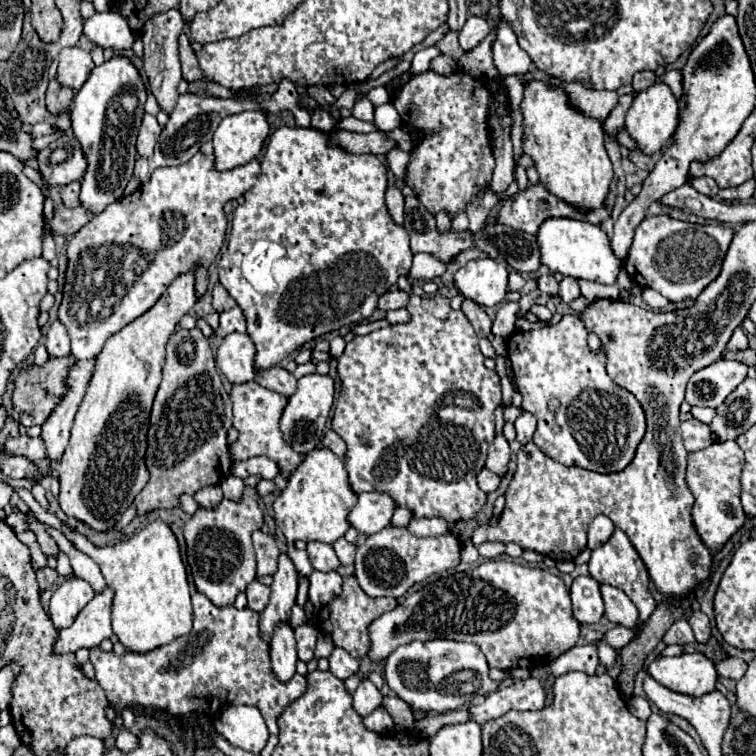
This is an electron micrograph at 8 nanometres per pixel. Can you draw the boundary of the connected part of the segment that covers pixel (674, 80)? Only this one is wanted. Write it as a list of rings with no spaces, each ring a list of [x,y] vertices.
[[[679,70],[665,72],[665,74],[661,76],[661,82],[665,82],[665,84],[671,88],[671,92],[673,92],[677,98],[681,98],[683,88],[681,88],[681,72],[679,72]]]

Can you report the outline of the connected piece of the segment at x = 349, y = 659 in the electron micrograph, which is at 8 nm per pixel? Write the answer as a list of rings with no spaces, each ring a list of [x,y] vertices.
[[[335,648],[329,656],[329,662],[331,662],[331,672],[339,680],[347,680],[349,676],[359,672],[359,662],[349,652],[345,652],[343,648]]]

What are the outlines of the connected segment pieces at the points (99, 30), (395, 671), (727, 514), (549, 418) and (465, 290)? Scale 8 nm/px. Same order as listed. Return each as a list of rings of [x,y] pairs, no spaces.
[[[113,10],[95,14],[89,20],[85,20],[83,34],[95,46],[109,48],[113,52],[127,52],[133,48],[135,42],[135,36],[129,30],[125,18]]]
[[[445,638],[427,642],[413,640],[393,650],[385,660],[385,680],[389,688],[411,708],[425,712],[457,710],[465,702],[471,702],[473,696],[485,696],[497,690],[497,682],[489,678],[489,666],[481,648],[475,644],[453,642]]]
[[[737,442],[711,444],[705,450],[689,454],[687,464],[687,486],[695,496],[693,504],[693,522],[705,542],[705,546],[715,554],[723,544],[745,524],[747,514],[743,512],[739,494],[741,494],[741,468],[743,468],[743,450]]]
[[[577,314],[563,316],[555,326],[535,328],[531,332],[517,332],[507,338],[509,360],[513,368],[513,380],[523,396],[523,410],[529,410],[537,418],[537,430],[533,442],[553,460],[579,466],[599,474],[613,474],[625,470],[637,452],[639,442],[645,436],[645,412],[637,398],[619,388],[605,372],[605,354],[593,354],[587,348],[587,330]]]
[[[491,258],[467,262],[455,272],[453,282],[459,294],[483,308],[499,304],[507,294],[507,270]]]

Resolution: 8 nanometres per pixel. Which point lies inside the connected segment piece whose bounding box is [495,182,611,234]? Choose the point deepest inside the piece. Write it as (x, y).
(528, 209)

